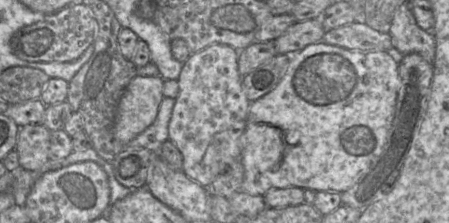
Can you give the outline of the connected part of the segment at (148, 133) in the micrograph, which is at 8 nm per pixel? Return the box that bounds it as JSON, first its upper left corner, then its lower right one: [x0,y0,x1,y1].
[124,97,175,152]

